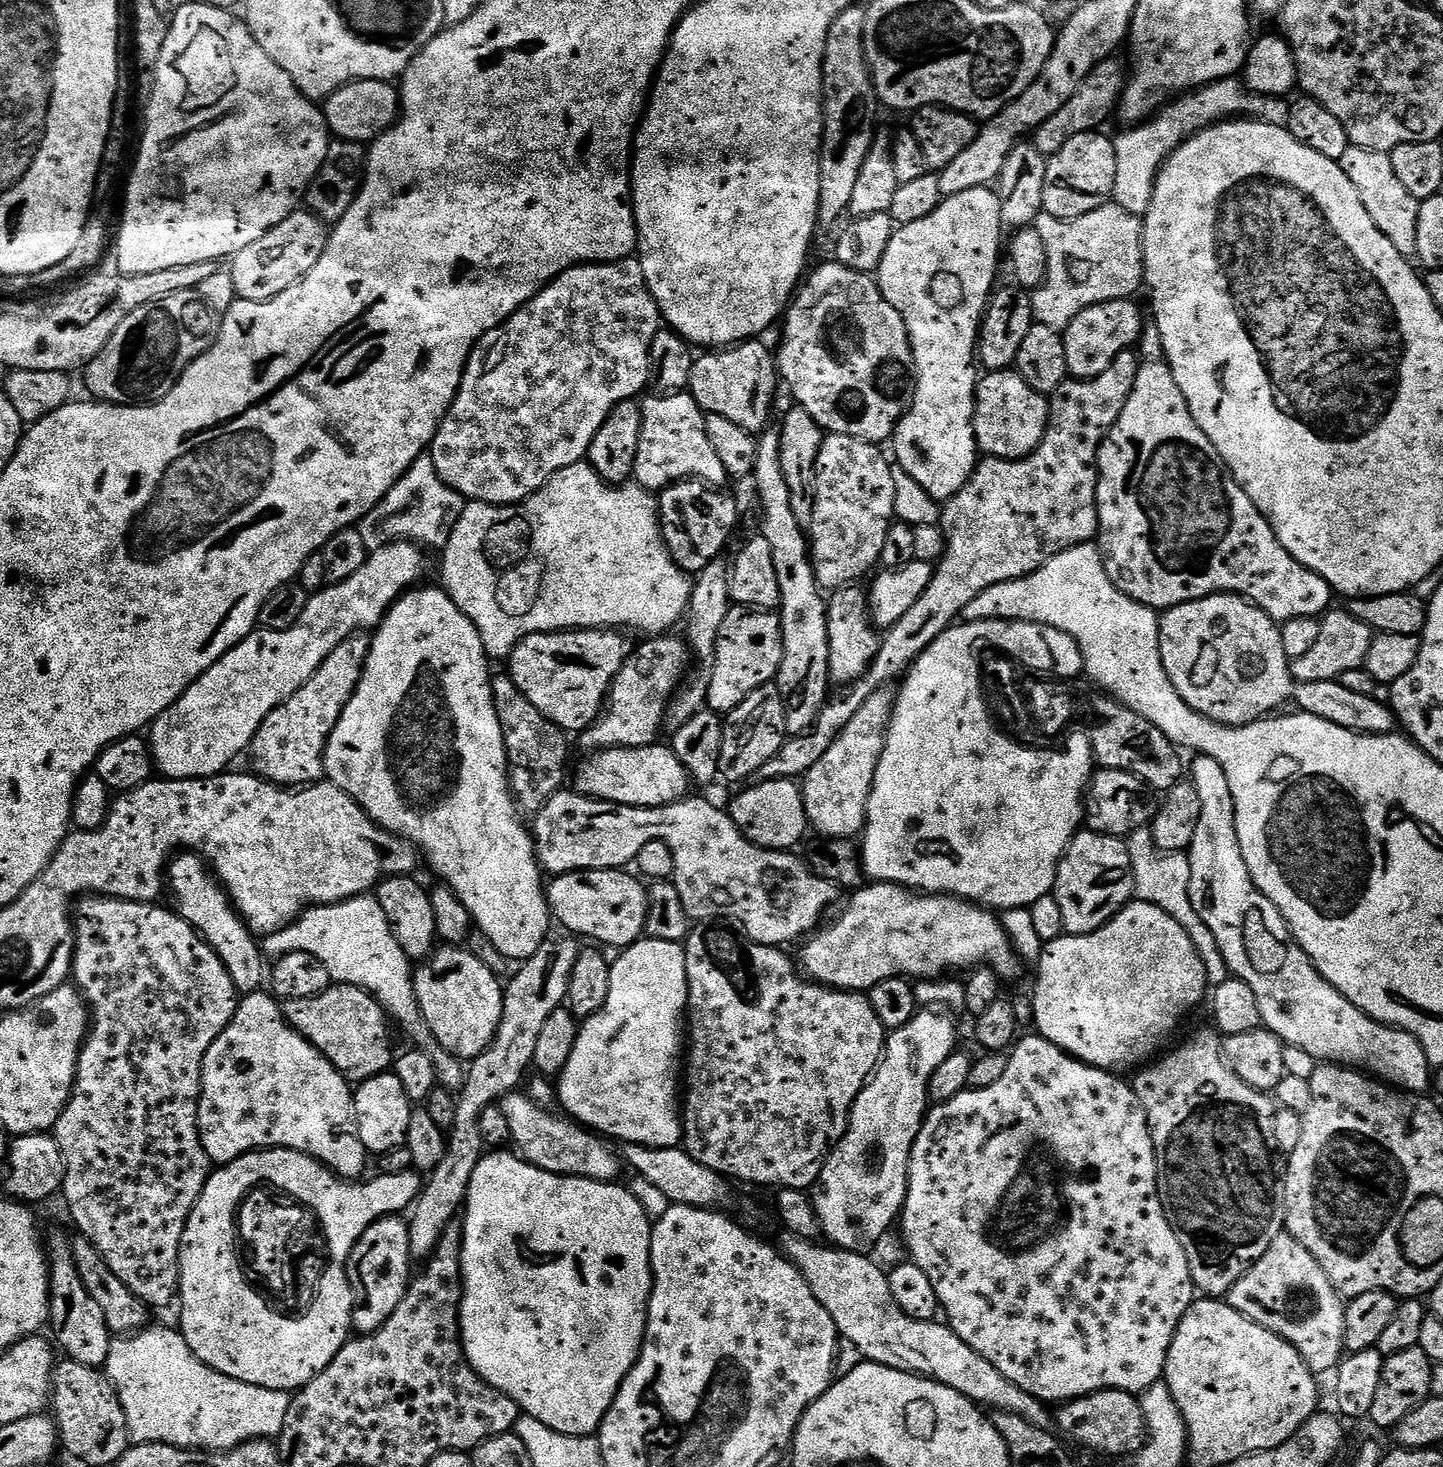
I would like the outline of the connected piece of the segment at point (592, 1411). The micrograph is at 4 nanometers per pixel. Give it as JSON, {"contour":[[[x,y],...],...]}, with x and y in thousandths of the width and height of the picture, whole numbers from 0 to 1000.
{"contour":[[[341,784],[333,790],[331,795],[328,798],[328,803],[326,803],[326,808],[324,809],[324,817],[322,819],[320,824],[320,836],[322,838],[322,849],[320,849],[320,855],[319,855],[319,874],[320,880],[319,881],[319,916],[322,919],[323,926],[326,928],[326,931],[335,940],[337,943],[342,945],[342,948],[345,948],[348,950],[351,950],[356,956],[357,956],[361,963],[364,965],[369,965],[373,967],[373,969],[376,969],[381,975],[384,975],[387,978],[392,978],[393,979],[410,979],[415,977],[416,971],[419,969],[419,964],[423,961],[423,958],[426,956],[426,953],[428,950],[428,948],[431,945],[431,942],[434,939],[434,937],[437,937],[437,934],[439,931],[439,928],[444,925],[444,921],[446,917],[446,910],[448,909],[448,901],[449,900],[449,888],[450,888],[450,882],[452,881],[452,836],[453,832],[450,832],[448,825],[445,825],[445,819],[442,819],[442,817],[439,817],[439,814],[435,809],[432,810],[430,806],[419,806],[417,804],[407,804],[403,802],[387,802],[387,800],[381,800],[378,798],[371,796],[365,791],[360,787],[356,787],[352,784]]]}

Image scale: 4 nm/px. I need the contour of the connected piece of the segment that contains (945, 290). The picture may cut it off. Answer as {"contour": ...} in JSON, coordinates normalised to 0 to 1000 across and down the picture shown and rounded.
{"contour":[[[687,127],[667,130],[665,132],[652,136],[647,146],[642,146],[642,149],[636,149],[636,151],[623,153],[606,186],[614,206],[617,206],[617,209],[625,214],[625,219],[628,219],[635,250],[635,267],[632,270],[632,276],[622,288],[620,295],[620,316],[649,342],[656,342],[664,337],[667,331],[671,330],[678,316],[675,293],[678,230],[682,211],[692,194],[690,185],[693,183],[693,177],[694,180],[693,158],[692,133]]]}

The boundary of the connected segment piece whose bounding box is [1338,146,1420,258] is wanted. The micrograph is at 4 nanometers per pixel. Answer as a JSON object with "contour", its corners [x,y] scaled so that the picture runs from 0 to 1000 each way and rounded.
{"contour":[[[934,100],[933,105],[927,110],[929,116],[938,124],[938,130],[941,130],[941,135],[944,135],[944,140],[947,140],[947,146],[952,149],[952,154],[966,165],[966,170],[974,176],[981,175],[983,170],[983,143],[984,137],[972,127],[972,123],[966,119],[966,110],[963,110],[961,104],[947,102],[946,101]]]}

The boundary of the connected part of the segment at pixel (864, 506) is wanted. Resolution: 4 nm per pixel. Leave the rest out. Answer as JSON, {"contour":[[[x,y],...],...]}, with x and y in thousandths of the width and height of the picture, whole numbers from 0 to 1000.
{"contour":[[[572,297],[571,303],[567,309],[567,315],[565,316],[565,339],[564,339],[564,350],[563,351],[563,357],[561,358],[561,378],[563,380],[563,388],[565,392],[565,397],[571,402],[579,402],[581,401],[586,401],[596,397],[596,395],[610,384],[610,378],[611,378],[611,372],[614,369],[614,364],[615,363],[616,357],[619,357],[621,346],[620,345],[620,323],[618,322],[619,317],[615,316],[615,314],[613,311],[610,311],[611,306],[606,303],[601,303],[599,300],[589,299],[588,297]]]}

